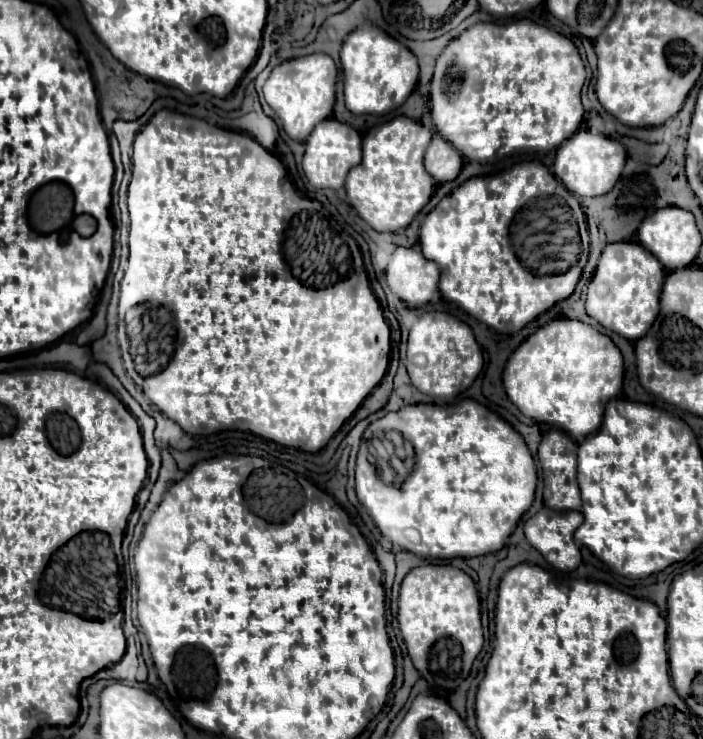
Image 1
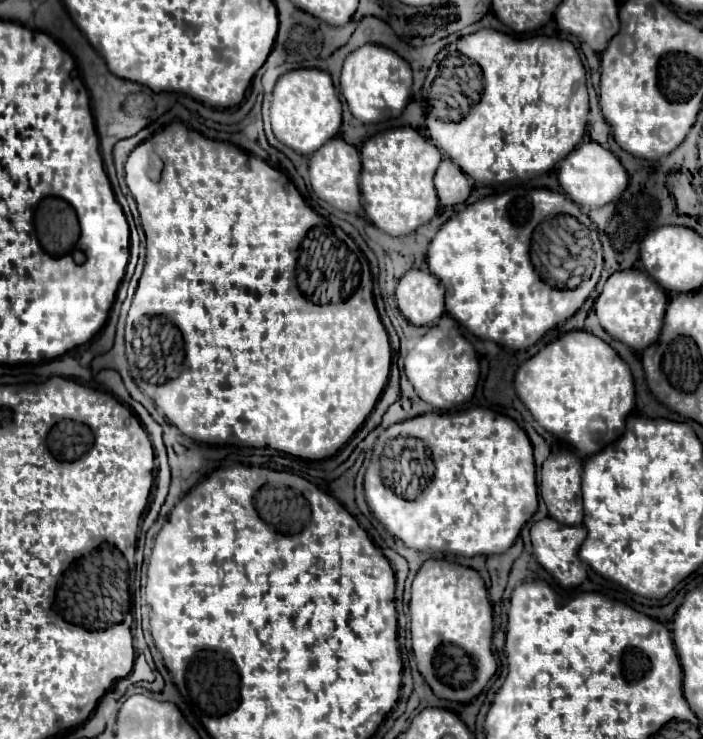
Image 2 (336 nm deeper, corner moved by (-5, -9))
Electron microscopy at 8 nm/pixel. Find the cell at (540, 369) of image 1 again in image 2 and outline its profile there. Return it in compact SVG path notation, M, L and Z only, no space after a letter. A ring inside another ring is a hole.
M569 331L527 359L515 373L515 391L545 431L569 441L585 455L603 451L623 435L625 417L635 403L635 387L627 363L623 363L611 345L587 331Z

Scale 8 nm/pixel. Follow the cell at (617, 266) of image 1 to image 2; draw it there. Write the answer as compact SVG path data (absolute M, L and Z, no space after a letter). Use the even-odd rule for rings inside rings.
M635 269L613 273L595 301L595 313L601 327L613 339L625 343L635 351L643 351L645 347L657 341L663 325L665 307L667 307L667 293L647 273Z

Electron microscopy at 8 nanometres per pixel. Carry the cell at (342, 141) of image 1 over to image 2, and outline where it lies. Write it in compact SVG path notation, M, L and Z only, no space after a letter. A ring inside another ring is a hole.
M341 137L329 139L321 149L317 149L309 157L309 179L311 179L311 187L315 195L327 201L331 207L347 211L347 213L357 213L361 207L359 171L361 171L359 151L353 145L345 143Z

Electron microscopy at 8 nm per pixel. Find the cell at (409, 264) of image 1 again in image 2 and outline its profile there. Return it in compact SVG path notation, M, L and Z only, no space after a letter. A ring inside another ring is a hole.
M409 269L397 283L397 307L413 325L431 325L443 311L443 283L427 269Z

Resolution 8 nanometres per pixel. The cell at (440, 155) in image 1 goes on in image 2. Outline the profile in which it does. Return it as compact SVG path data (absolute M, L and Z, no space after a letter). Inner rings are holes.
M443 159L435 171L435 189L439 195L439 203L443 207L451 207L463 203L471 193L471 179L455 165L451 159Z

